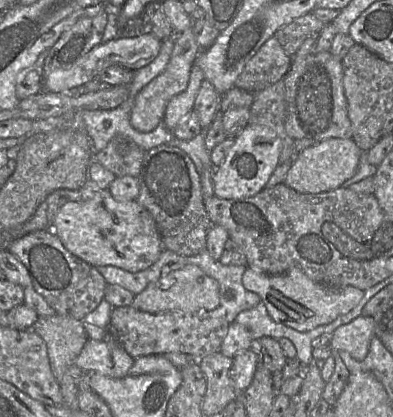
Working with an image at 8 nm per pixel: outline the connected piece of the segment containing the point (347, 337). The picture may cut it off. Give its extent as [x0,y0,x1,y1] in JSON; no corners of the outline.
[329,316,375,361]

